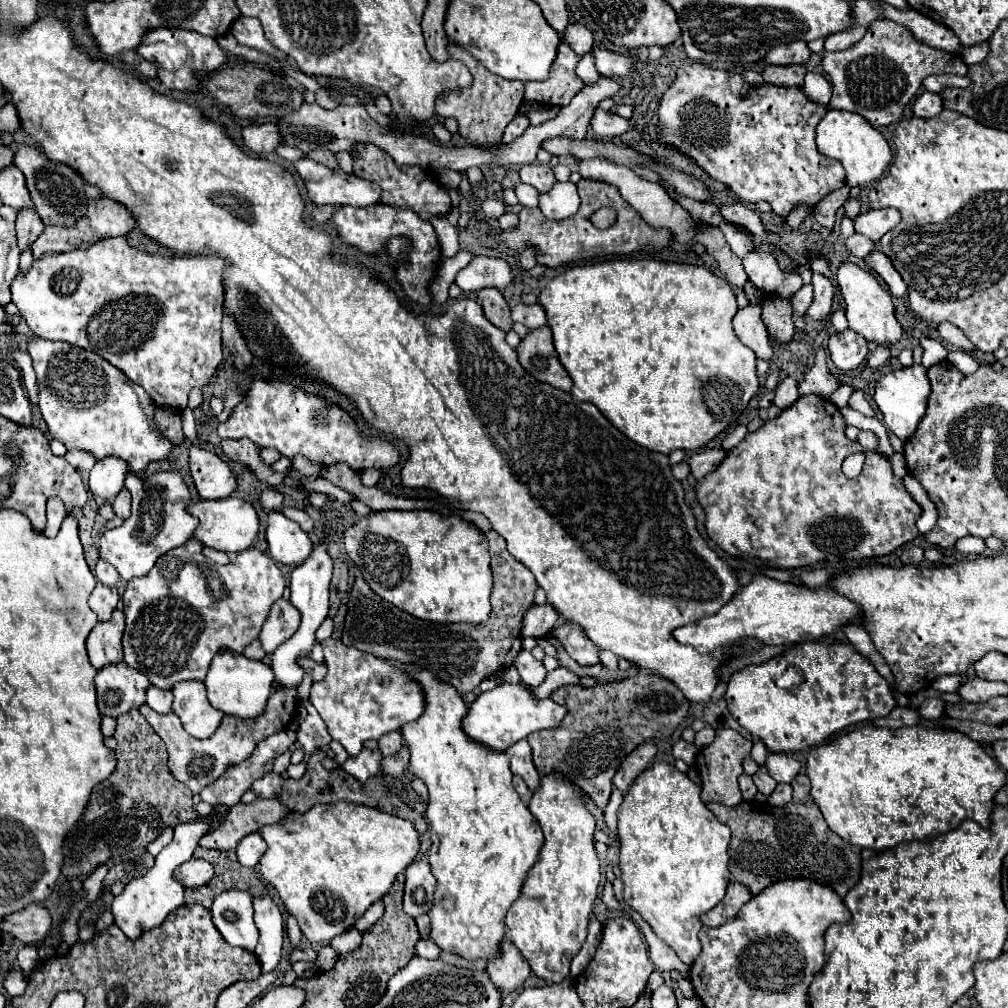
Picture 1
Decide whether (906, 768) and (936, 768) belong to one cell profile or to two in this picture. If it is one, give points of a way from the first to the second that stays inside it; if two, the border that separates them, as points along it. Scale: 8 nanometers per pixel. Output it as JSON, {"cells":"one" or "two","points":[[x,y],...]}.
{"cells":"one","points":[[914,762]]}

